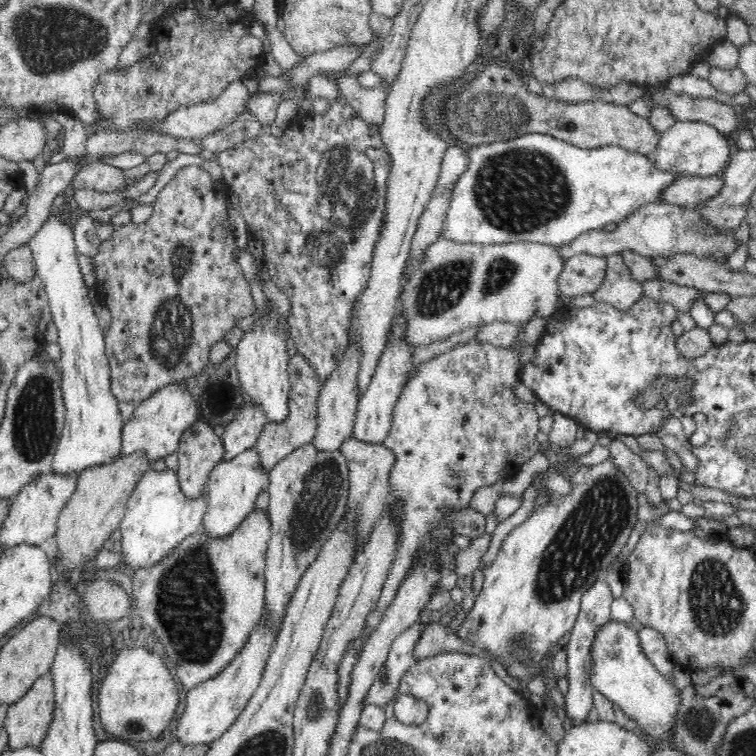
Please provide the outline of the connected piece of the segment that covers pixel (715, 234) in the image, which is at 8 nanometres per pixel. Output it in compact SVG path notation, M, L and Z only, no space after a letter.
M659 201L640 206L638 210L617 223L612 231L601 229L580 234L567 245L559 248L564 262L578 253L588 253L597 257L608 257L631 250L636 254L654 259L672 254L695 254L709 258L720 264L727 264L728 257L738 248L738 240L732 231L714 229L694 206L681 207Z

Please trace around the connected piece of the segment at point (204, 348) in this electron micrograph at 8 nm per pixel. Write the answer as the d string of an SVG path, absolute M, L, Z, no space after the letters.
M188 165L179 169L175 176L158 193L153 204L151 216L145 223L139 223L136 226L131 224L122 225L112 233L112 235L101 242L98 252L92 256L92 264L96 272L97 290L102 292L104 296L105 306L111 314L111 324L105 333L106 355L109 359L112 379L110 387L114 397L119 402L134 402L140 404L150 398L154 392L158 392L160 388L173 383L187 380L193 375L199 375L206 365L209 363L210 349L217 342L222 341L227 332L236 327L237 320L256 312L256 306L252 299L250 291L250 282L246 280L244 271L240 264L234 259L234 235L232 225L230 224L225 199L221 199L220 186L216 184L210 174L198 165Z

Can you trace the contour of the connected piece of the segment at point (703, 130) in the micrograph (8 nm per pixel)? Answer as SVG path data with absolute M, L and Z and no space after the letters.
M675 121L675 124L661 134L658 146L650 155L654 167L663 171L672 171L680 175L708 177L726 168L733 152L733 142L720 133L714 126L700 121Z

